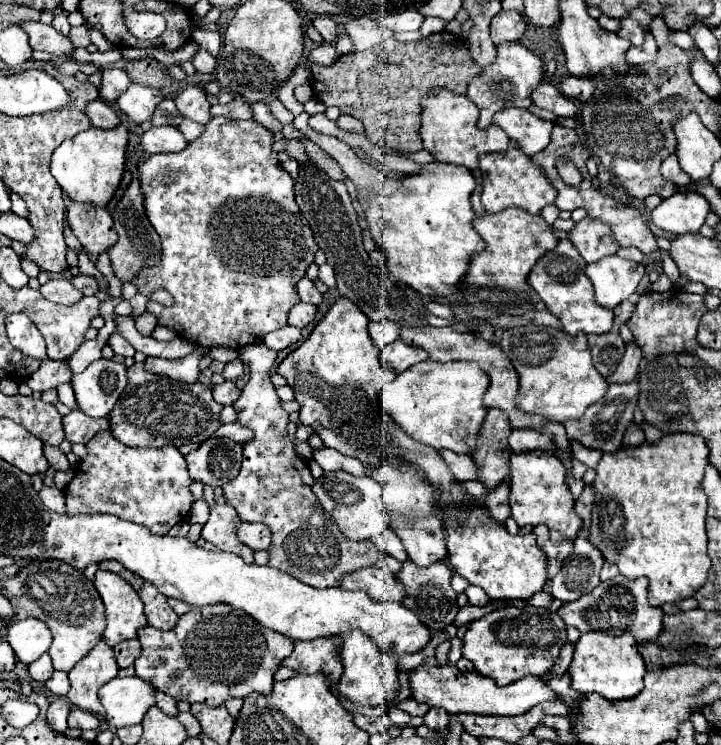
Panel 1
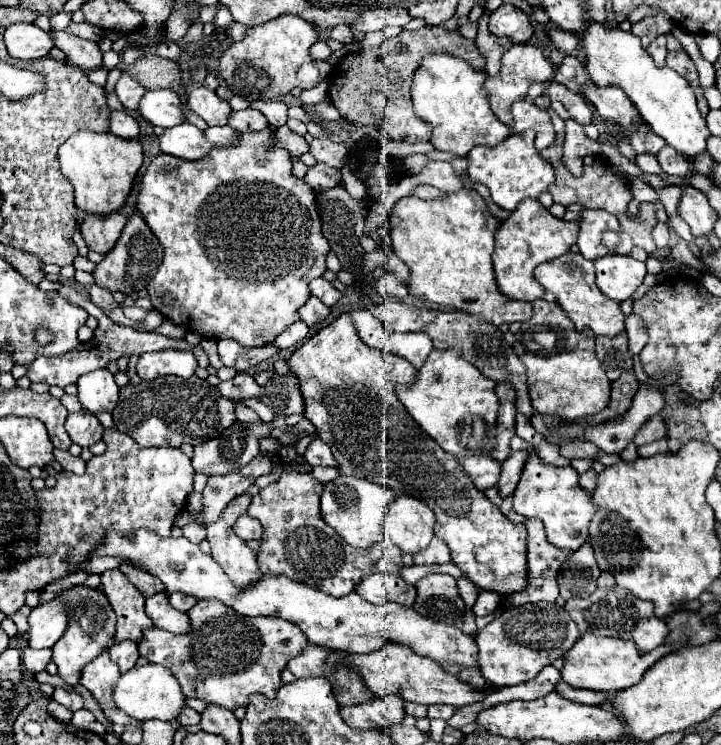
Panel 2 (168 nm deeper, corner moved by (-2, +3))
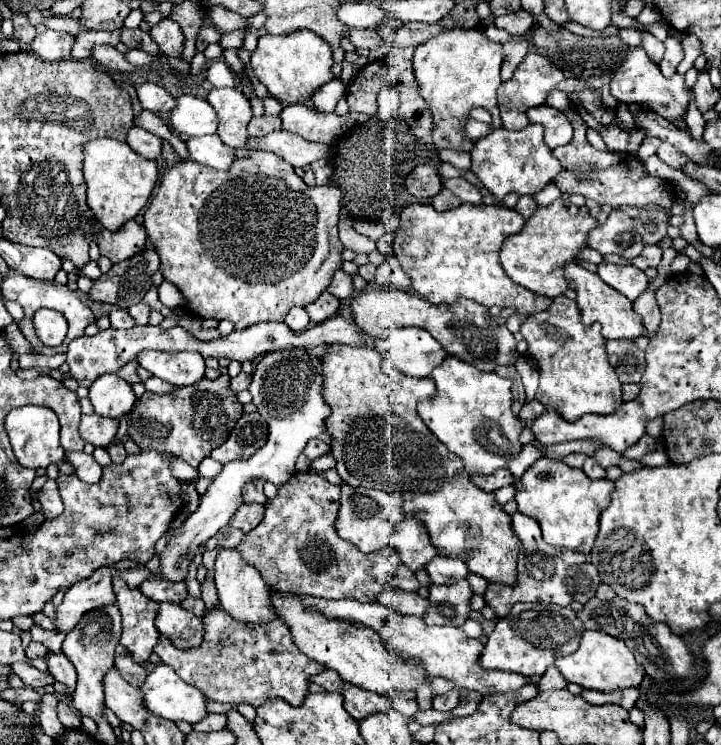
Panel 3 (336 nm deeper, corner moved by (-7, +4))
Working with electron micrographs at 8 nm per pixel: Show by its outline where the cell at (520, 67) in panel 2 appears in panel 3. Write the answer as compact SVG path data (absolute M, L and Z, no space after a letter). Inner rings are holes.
M529 52L529 56L515 70L513 78L499 86L499 108L501 108L503 126L507 130L523 130L525 126L529 126L529 118L525 112L533 106L543 106L547 94L551 90L555 90L563 78L565 78L563 72L559 72L555 66L551 66L551 62L547 62L547 58L539 58L539 54Z

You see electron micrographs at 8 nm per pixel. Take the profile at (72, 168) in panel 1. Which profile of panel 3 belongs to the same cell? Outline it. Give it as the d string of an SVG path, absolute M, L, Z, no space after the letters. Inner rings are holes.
M99 138L95 142L87 142L83 162L83 174L87 182L87 204L95 212L95 218L111 232L121 230L121 226L133 220L139 210L147 204L155 184L157 184L157 162L145 160L137 152L129 148L129 144Z

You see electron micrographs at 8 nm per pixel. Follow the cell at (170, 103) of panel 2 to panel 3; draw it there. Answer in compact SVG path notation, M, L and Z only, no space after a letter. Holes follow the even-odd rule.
M185 94L177 98L177 108L171 112L169 122L177 134L205 136L215 134L219 118L205 98Z

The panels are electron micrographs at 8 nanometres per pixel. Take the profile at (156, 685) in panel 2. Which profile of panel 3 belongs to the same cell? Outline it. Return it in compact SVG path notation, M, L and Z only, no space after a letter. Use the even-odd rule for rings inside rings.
M159 664L141 686L145 706L155 716L163 716L167 720L185 720L189 724L205 718L207 712L207 696L195 686L183 682L175 670L167 664Z

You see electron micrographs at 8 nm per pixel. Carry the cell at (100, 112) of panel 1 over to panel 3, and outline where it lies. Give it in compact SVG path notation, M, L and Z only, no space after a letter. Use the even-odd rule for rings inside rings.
M131 126L129 130L129 136L127 136L127 144L137 152L141 154L143 158L147 160L157 160L161 156L161 144L163 140L139 126Z

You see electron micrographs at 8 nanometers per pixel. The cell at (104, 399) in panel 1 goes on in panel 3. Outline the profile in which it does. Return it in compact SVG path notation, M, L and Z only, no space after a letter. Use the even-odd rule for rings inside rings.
M103 374L89 388L89 400L95 414L105 418L121 418L133 408L135 392L131 384L121 380L117 374Z

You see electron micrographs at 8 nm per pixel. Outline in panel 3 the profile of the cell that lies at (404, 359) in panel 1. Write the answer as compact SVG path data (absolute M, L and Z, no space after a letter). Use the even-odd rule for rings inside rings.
M397 328L387 338L377 340L375 348L379 350L379 354L387 366L391 366L407 376L413 376L413 378L431 376L431 370L449 356L443 350L443 346L435 338L431 338L431 334L427 334L427 330L419 330L419 328Z

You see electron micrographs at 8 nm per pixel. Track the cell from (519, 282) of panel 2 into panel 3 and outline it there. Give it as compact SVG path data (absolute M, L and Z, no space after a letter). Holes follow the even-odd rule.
M561 198L551 206L537 208L535 216L525 222L523 230L503 242L501 248L503 270L513 282L525 286L531 292L543 294L547 298L561 296L567 290L563 266L573 262L577 254L587 246L587 236L595 226L599 224L591 214L585 212L571 214Z

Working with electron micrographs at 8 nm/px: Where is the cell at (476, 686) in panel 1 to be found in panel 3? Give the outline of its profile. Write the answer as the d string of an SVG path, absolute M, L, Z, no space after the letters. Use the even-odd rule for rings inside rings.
M273 592L271 606L275 614L289 626L297 648L303 650L303 654L307 654L311 660L335 670L345 682L389 696L391 690L417 690L423 680L429 680L423 678L423 674L419 674L419 670L413 666L407 666L407 662L399 662L395 654L387 654L387 646L379 642L379 634L367 626L359 626L349 620L327 620L321 612L305 608L297 594Z

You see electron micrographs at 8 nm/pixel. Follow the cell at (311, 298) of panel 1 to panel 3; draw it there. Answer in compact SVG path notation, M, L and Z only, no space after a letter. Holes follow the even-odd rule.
M337 270L327 290L331 290L331 294L337 296L339 300L349 298L353 294L353 276L349 276L345 270Z

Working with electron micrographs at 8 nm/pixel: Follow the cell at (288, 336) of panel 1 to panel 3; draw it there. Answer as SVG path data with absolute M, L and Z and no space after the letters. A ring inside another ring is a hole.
M291 308L289 314L285 316L285 324L295 330L295 332L301 332L309 326L309 316L305 312L305 308Z

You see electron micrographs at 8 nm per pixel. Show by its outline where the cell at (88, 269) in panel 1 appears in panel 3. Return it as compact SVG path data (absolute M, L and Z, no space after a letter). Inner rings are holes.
M139 302L130 306L128 312L135 320L136 325L148 324L150 317L150 308L148 305Z

